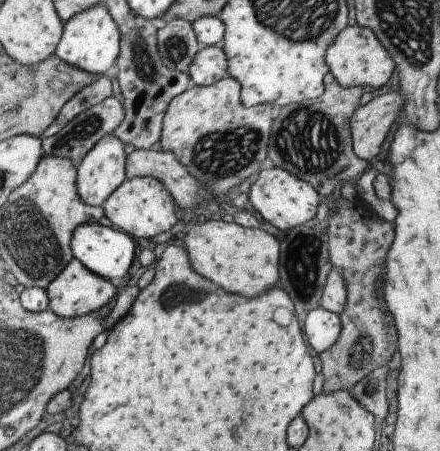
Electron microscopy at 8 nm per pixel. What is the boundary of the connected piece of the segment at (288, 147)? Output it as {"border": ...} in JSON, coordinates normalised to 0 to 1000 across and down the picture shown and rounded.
{"border":[[[741,160],[727,215],[625,239],[609,304],[605,348],[623,370],[643,375],[702,406],[734,446],[757,443],[766,415],[836,375],[834,359],[802,341],[793,259],[814,237],[820,193],[777,193]]]}

